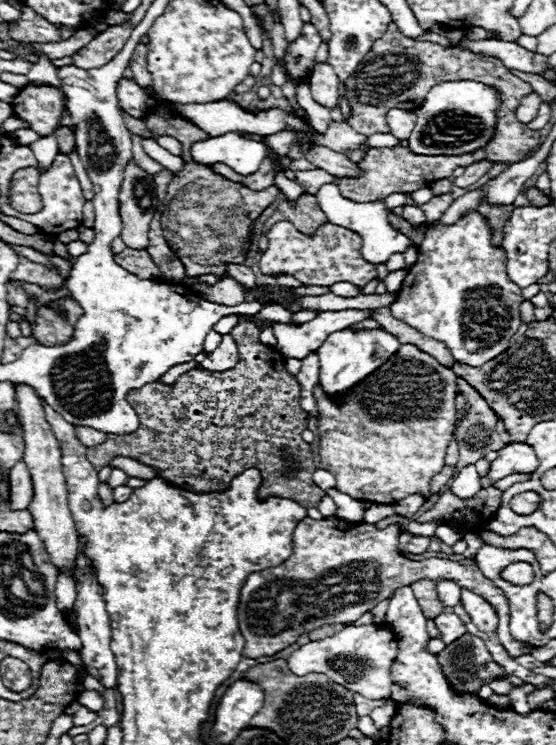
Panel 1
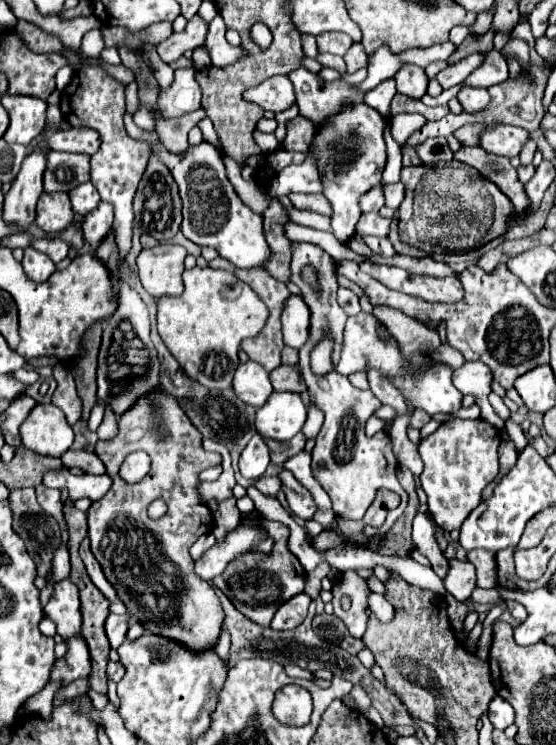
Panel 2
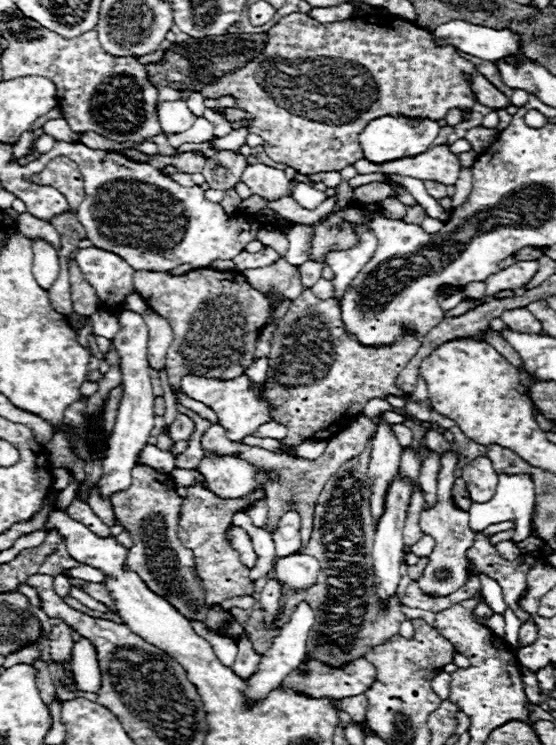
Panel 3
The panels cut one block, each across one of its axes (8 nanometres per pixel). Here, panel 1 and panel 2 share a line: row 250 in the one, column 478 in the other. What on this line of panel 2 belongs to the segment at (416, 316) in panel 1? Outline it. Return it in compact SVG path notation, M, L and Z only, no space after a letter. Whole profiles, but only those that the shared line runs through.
M480 418L448 420L420 442L420 456L424 462L420 482L428 496L428 508L442 530L450 532L460 528L468 514L480 504L482 490L498 474L498 444L500 432Z

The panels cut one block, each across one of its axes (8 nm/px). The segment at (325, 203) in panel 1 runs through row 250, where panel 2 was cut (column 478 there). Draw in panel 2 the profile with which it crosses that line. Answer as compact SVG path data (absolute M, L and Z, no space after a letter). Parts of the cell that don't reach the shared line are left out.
M464 362L458 370L454 370L452 382L462 394L472 394L472 396L478 398L476 404L482 408L482 420L490 422L498 430L504 428L504 420L492 410L492 406L488 402L488 394L492 392L490 390L492 372L490 372L490 368L486 368L486 364Z

